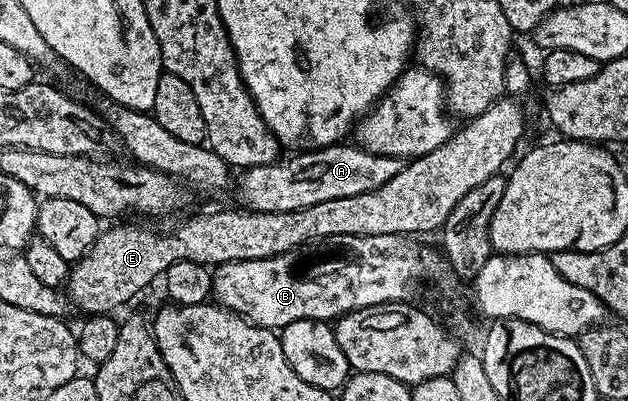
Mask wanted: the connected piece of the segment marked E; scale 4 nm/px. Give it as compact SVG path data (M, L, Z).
M513 97L499 98L483 114L469 119L463 125L466 126L463 130L455 129L450 139L440 144L440 148L413 159L409 164L403 165L402 170L396 172L392 180L388 180L388 184L380 184L380 188L364 192L360 196L344 196L344 200L324 200L324 204L312 204L312 208L296 212L260 212L237 208L238 210L218 210L215 214L194 214L167 234L157 234L146 226L114 226L111 230L103 229L85 256L71 265L69 301L77 309L79 306L83 310L81 313L86 316L110 314L117 306L132 301L145 286L161 279L166 269L176 264L176 260L196 260L207 264L243 262L271 258L289 250L297 250L300 246L318 244L323 241L321 238L378 238L381 234L426 234L429 230L441 231L448 216L452 216L452 208L456 208L456 204L460 204L460 200L464 200L464 196L468 196L468 192L472 192L476 184L484 184L484 180L499 173L503 169L502 165L515 157L514 149L526 130L526 114L521 105L523 103Z

